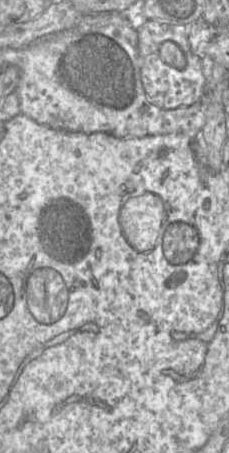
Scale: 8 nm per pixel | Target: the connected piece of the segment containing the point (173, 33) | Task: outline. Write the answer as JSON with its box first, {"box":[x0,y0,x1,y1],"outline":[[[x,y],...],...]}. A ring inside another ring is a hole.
{"box":[138,20,207,110],"outline":[[[147,20],[138,32],[138,55],[141,81],[148,100],[165,110],[188,107],[198,102],[205,93],[207,82],[207,63],[190,50],[188,41],[188,25],[172,24],[159,20]],[[165,41],[177,44],[186,56],[183,69],[172,67],[160,58],[159,47]]]}

